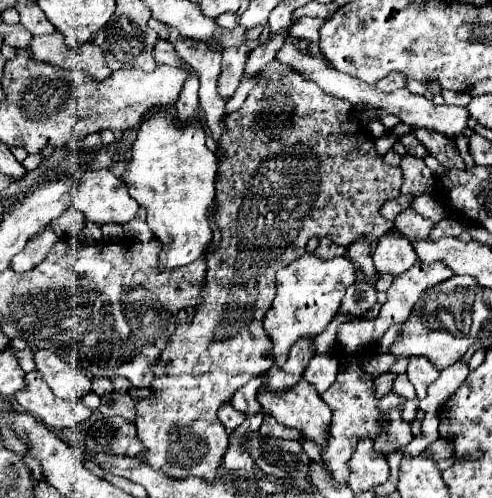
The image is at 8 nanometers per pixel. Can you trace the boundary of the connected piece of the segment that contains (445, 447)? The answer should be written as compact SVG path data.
M444 438L436 440L436 442L430 444L422 452L422 454L426 454L426 456L432 456L436 461L452 458L455 453L454 445L450 444L448 440L444 440Z

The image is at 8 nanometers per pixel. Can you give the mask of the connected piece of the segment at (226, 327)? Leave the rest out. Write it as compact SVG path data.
M272 60L272 64L266 64L266 68L262 72L258 72L258 84L250 90L242 108L226 116L224 124L226 124L226 132L224 132L224 138L220 140L222 158L218 160L218 174L216 174L218 214L212 218L212 222L218 226L218 230L222 234L220 248L216 248L216 252L212 252L212 256L206 256L208 272L206 272L206 284L204 284L204 298L202 298L194 318L192 318L192 322L186 326L176 326L176 332L168 338L164 352L160 352L158 364L152 366L154 380L152 380L152 386L148 386L148 388L154 394L150 400L148 398L136 400L136 418L134 418L134 424L138 428L138 438L142 440L142 444L146 448L146 452L144 452L146 464L150 464L152 468L156 468L164 474L170 474L174 478L202 476L208 482L212 482L216 478L216 470L220 466L220 456L224 456L224 448L228 448L228 434L216 416L218 408L224 402L230 402L234 392L238 388L242 388L252 376L264 374L264 372L268 372L268 368L272 368L274 365L272 342L268 340L268 334L260 326L260 316L264 316L264 312L268 310L268 306L264 306L264 304L260 306L260 294L268 294L268 286L274 286L274 276L280 268L292 264L292 260L300 258L306 252L306 242L314 236L314 226L316 226L316 236L330 236L340 246L348 246L352 240L356 240L360 236L380 238L382 234L386 234L394 224L380 216L380 208L386 200L398 198L400 186L402 186L402 170L400 168L388 166L382 160L382 156L368 154L368 152L376 152L374 136L358 120L358 114L354 112L352 104L348 104L348 100L336 100L336 96L328 96L328 92L324 92L322 88L316 88L316 84L312 84L304 76L292 72L292 68L284 68L284 64L280 64L278 60Z

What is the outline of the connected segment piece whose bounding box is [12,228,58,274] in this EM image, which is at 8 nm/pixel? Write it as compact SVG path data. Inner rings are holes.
M44 228L42 232L32 236L32 240L28 240L28 244L24 246L22 252L18 252L12 258L12 270L20 272L20 274L32 270L46 258L52 244L56 244L56 242L58 242L58 236L52 232L52 228Z

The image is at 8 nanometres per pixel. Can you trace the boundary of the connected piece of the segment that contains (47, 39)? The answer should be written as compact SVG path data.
M54 32L52 36L36 36L30 44L34 56L58 68L76 68L84 70L94 80L104 80L112 74L104 60L104 52L94 42L88 42L80 48L68 48L64 36Z

